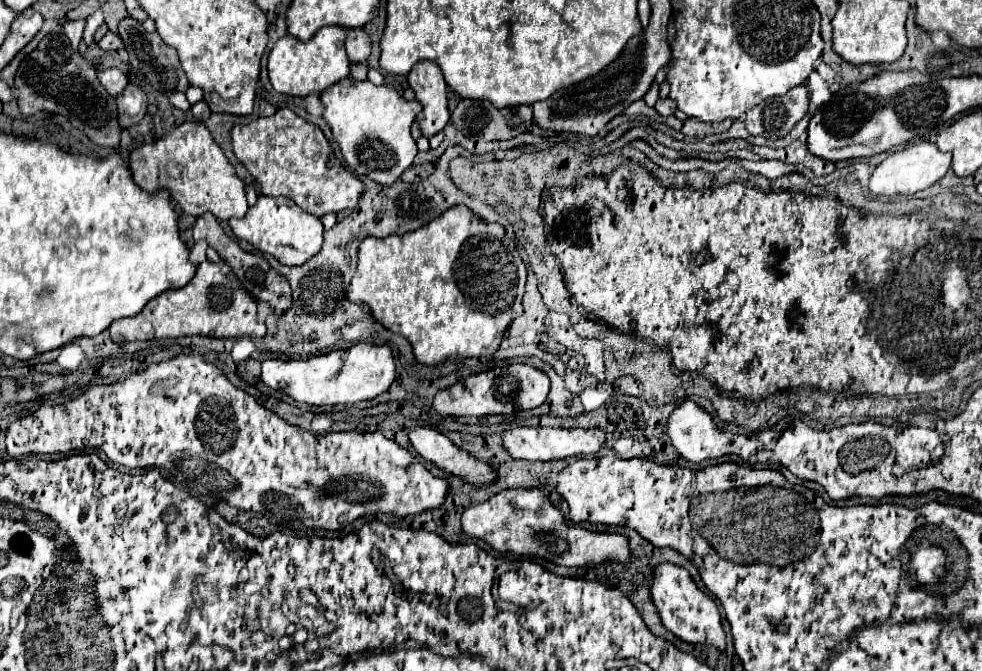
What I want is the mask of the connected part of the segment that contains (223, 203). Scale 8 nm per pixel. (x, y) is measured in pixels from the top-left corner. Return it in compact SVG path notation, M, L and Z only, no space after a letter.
M184 121L182 125L178 125L178 129L162 135L158 141L140 145L130 153L130 167L134 181L142 189L170 189L172 201L184 213L190 213L194 217L212 211L214 217L228 221L230 217L244 217L248 211L244 183L236 175L234 167L222 153L220 145L212 139L212 133L204 123Z

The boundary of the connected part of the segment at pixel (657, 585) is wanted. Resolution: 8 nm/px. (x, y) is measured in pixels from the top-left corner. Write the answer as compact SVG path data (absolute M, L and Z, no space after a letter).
M660 563L652 571L652 583L650 583L650 595L652 603L656 605L656 611L660 615L662 625L672 631L678 639L686 643L704 643L712 645L716 649L725 652L726 635L722 627L720 611L716 603L702 593L696 583L692 581L690 573L674 563Z

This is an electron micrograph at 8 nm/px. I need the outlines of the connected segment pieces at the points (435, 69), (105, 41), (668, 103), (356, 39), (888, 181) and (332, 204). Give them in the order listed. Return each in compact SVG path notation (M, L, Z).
M418 61L408 73L408 83L422 103L422 111L416 117L422 135L430 139L450 121L444 75L434 61Z
M108 31L108 33L98 41L98 47L104 49L104 51L114 51L114 49L122 49L124 43L122 43L122 39L120 39L116 33Z
M666 97L666 99L658 99L656 101L656 105L654 105L654 109L660 113L660 115L672 115L674 113L674 109L676 109L676 101L672 101L670 97Z
M350 29L346 37L346 53L352 63L364 63L370 55L370 37L364 29Z
M922 141L916 145L908 145L904 149L892 151L872 173L870 177L870 193L874 197L892 197L892 195L914 195L926 187L938 183L946 171L950 169L952 153L942 153L934 143Z
M278 109L272 117L236 125L232 129L232 147L234 155L260 185L262 195L290 197L300 209L316 217L354 209L364 191L362 181L342 165L320 127L290 109Z

